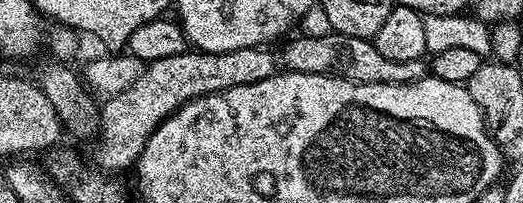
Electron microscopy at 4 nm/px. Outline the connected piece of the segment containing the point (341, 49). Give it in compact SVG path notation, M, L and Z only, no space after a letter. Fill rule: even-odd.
M336 32L327 36L296 37L290 37L284 43L286 46L279 50L280 65L286 71L294 74L325 74L328 78L342 78L359 84L417 82L427 74L427 66L424 61L387 60L379 53L379 48L375 48L373 41L368 38L343 36Z

